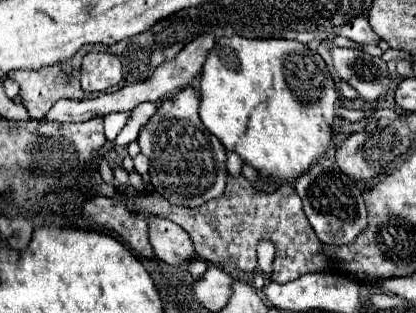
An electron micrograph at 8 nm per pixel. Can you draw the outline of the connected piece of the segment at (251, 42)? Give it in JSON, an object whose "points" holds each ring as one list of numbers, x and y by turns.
{"points":[[239,35,221,37,215,43,215,47,207,53,207,59,205,59,205,65,203,65,203,71,201,71,201,79,199,79,199,95,201,95,199,117,201,117,203,125,225,145,225,149,235,151,243,161,251,163,261,175,267,175,267,177,273,177,273,179,279,179,279,181,297,179,301,173,305,173,311,167,311,163,319,155,329,151,331,145,333,145,331,143,331,137,333,137,331,121,335,117,335,99,337,99,335,83,331,79,327,63,319,57,319,53,311,51,309,47,305,47,299,41,287,41,287,39,245,39,245,37,239,37]]}

